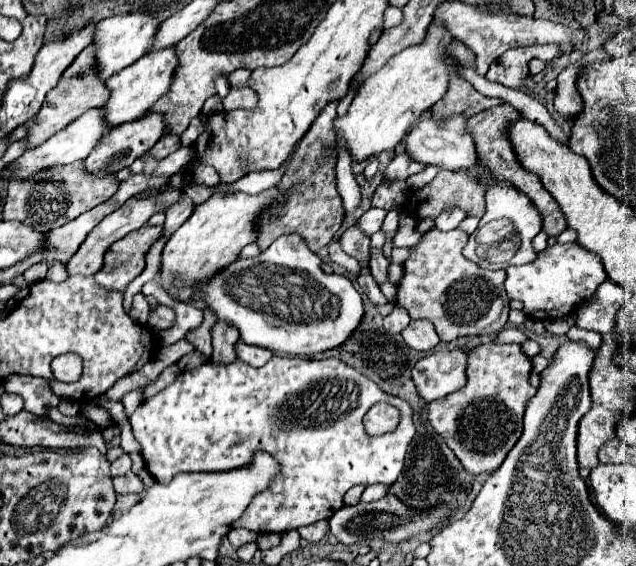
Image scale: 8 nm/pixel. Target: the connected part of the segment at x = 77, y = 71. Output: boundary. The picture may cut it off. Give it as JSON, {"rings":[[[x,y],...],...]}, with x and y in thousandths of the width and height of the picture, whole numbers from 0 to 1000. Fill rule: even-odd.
{"rings":[[[138,80],[138,83],[116,104],[116,111],[97,129],[91,150],[72,168],[72,178],[69,178],[66,193],[57,200],[57,214],[47,217],[47,221],[41,221],[41,228],[44,228],[44,235],[41,235],[44,260],[41,260],[41,263],[60,260],[63,253],[69,253],[69,246],[82,242],[94,224],[104,224],[107,217],[113,217],[113,214],[119,214],[126,203],[132,203],[138,193],[157,189],[157,182],[164,182],[164,175],[170,175],[170,161],[164,161],[164,143],[157,143],[157,136],[151,133],[145,90],[148,90],[148,83]]]}

